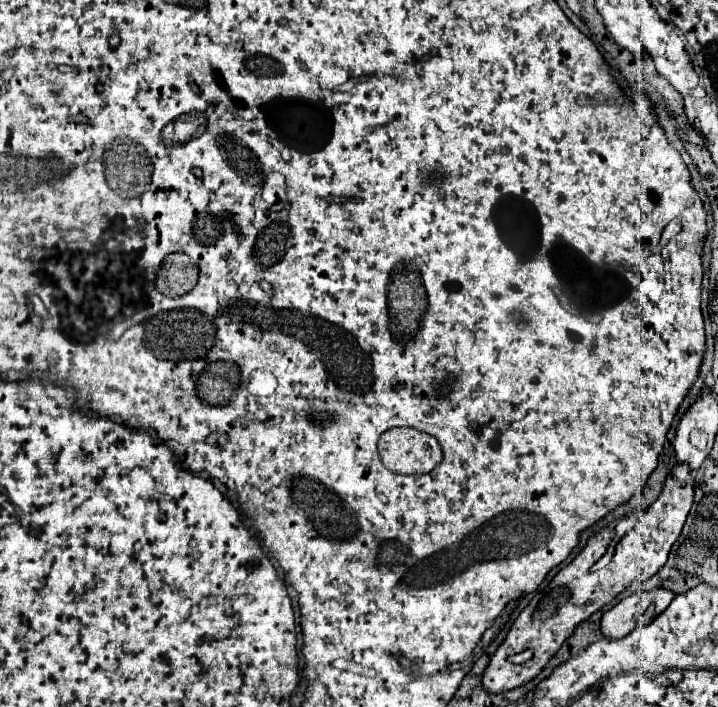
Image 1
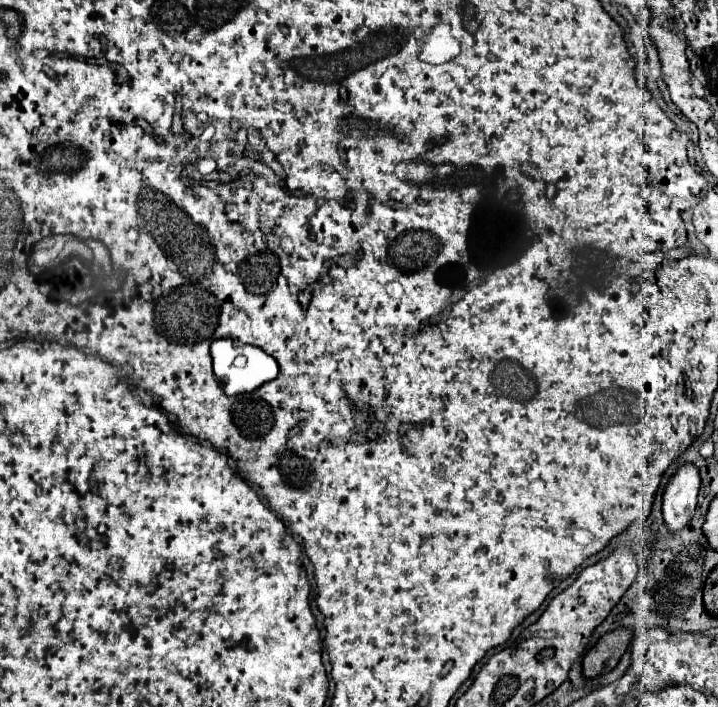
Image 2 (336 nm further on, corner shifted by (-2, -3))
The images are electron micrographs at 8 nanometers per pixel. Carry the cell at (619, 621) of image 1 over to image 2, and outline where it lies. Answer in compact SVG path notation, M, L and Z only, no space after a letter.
M613 630L605 634L585 656L583 656L583 676L585 678L595 678L599 674L605 674L613 670L627 650L629 642L633 638L633 630Z

